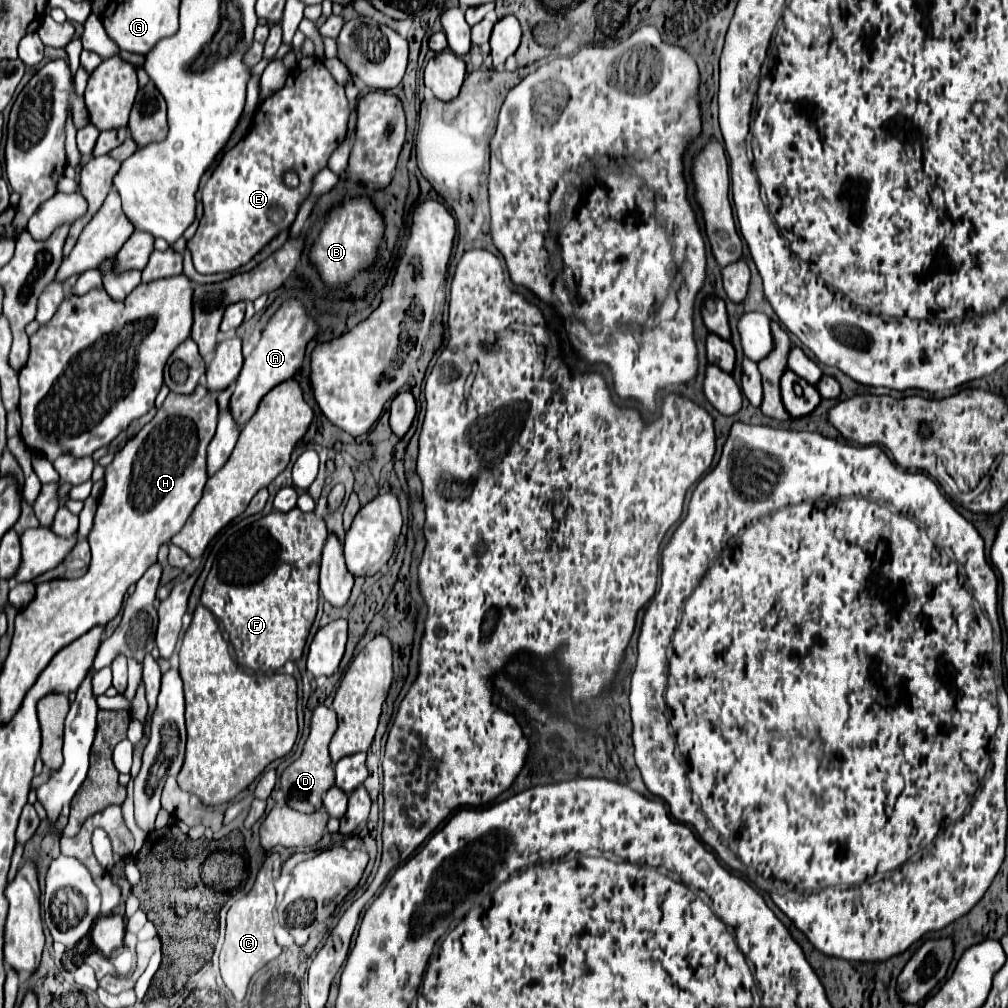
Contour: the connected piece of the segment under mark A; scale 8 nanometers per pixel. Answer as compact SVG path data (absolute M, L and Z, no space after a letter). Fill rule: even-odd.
M289 298L279 306L279 310L271 316L267 326L263 328L257 346L245 358L243 370L235 382L235 392L231 396L229 406L231 406L231 412L235 414L235 420L241 426L245 426L245 422L255 414L261 398L271 388L275 388L283 380L293 378L301 370L303 360L305 360L307 342L313 340L319 334L319 330L321 330L319 324L309 316L305 306L297 298Z

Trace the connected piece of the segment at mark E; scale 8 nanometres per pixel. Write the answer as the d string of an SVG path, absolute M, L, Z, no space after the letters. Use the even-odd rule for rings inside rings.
M311 56L301 58L297 64L299 68L293 68L289 72L285 86L279 92L275 92L271 98L267 98L263 104L259 104L247 136L223 156L219 168L213 172L213 176L203 188L205 214L199 222L195 236L187 242L187 248L191 250L193 256L193 264L201 274L239 270L255 254L259 254L263 246L271 242L271 238L275 238L281 230L289 228L297 216L301 202L307 198L311 190L313 176L327 166L329 156L345 138L349 104L343 86L335 82L331 72L323 66L319 58L311 58ZM289 170L297 172L301 180L297 188L289 188L283 182L283 174Z

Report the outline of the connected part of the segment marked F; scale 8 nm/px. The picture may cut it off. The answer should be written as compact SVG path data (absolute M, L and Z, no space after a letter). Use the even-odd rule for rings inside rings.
M293 508L289 512L273 510L271 514L249 524L233 522L215 538L215 560L205 580L201 604L209 608L229 632L229 640L241 666L247 666L255 672L269 672L279 670L287 660L301 658L309 628L317 614L319 564L327 536L327 526L321 516Z

